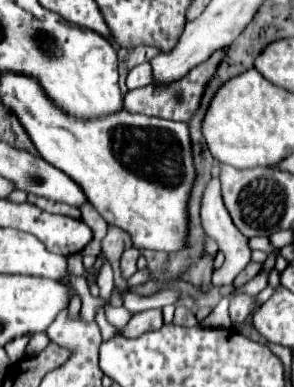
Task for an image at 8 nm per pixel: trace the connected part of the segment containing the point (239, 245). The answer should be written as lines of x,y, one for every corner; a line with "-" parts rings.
212,179
210,185
204,191
202,199
202,227
204,231
218,243
218,249
224,253
224,265
212,273
212,283
214,285
230,285
234,277
246,267
250,261
252,249
248,249
248,239
246,235
240,235
240,229
234,227
220,189
218,189
218,179

